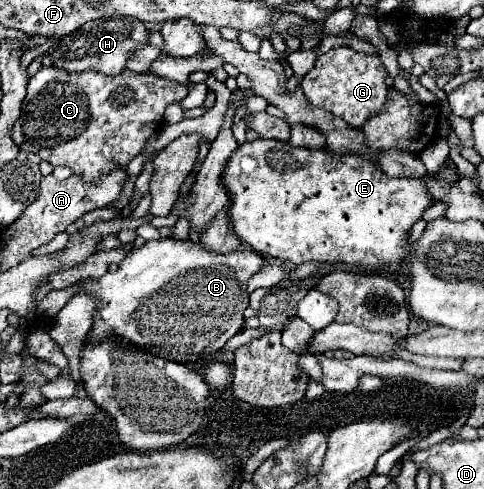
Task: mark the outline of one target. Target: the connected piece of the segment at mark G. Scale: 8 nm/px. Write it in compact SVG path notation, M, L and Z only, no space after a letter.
M339 46L321 54L315 66L301 78L301 88L313 106L343 118L351 128L363 128L369 118L379 114L391 90L381 58L377 54L355 52L347 46Z

